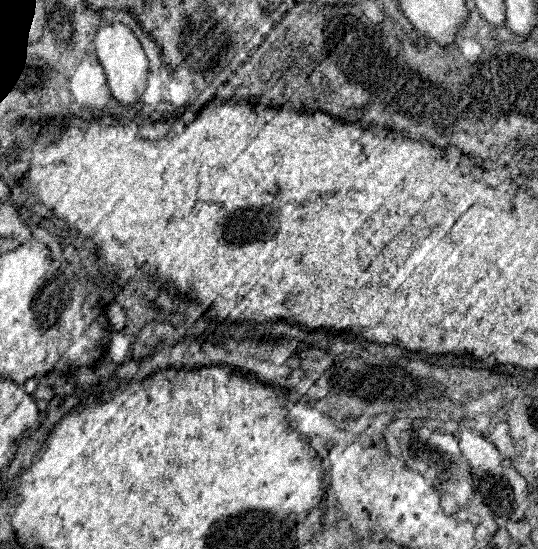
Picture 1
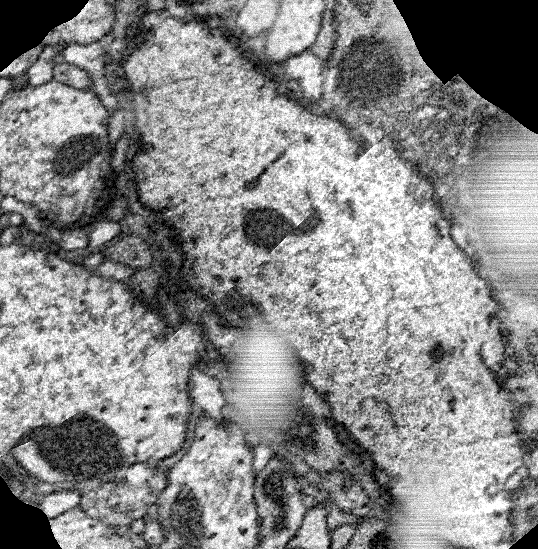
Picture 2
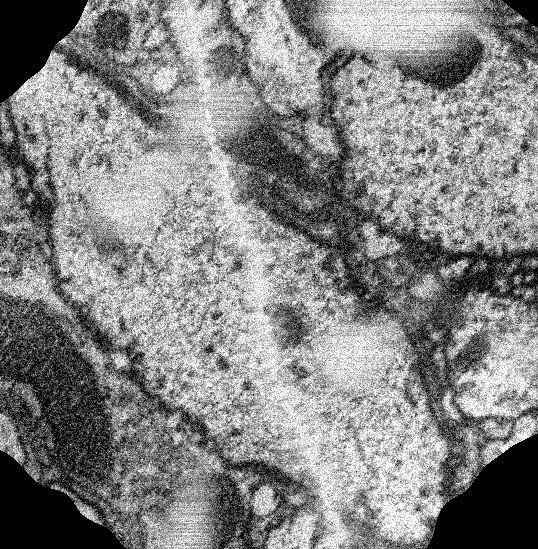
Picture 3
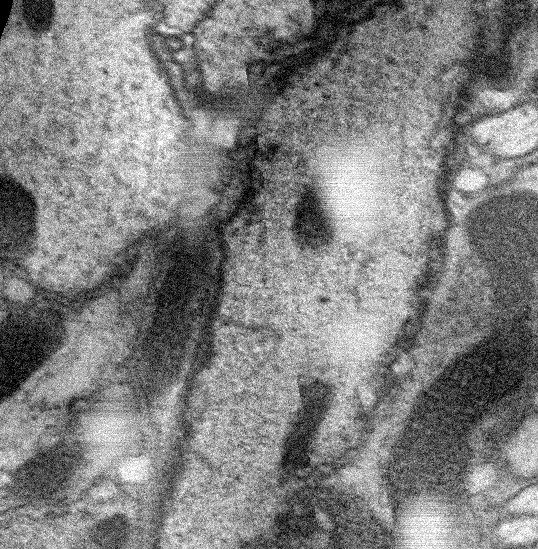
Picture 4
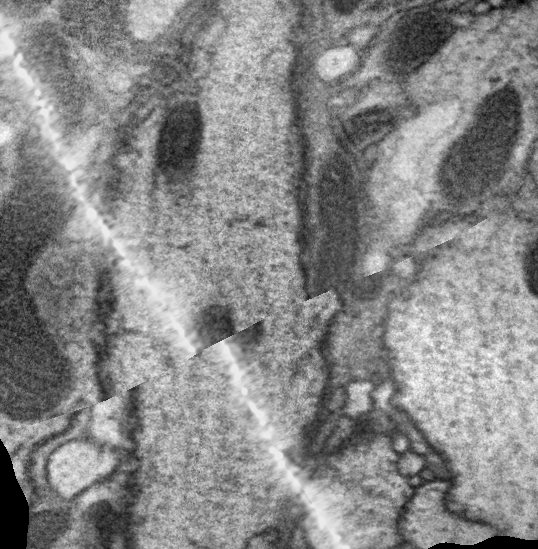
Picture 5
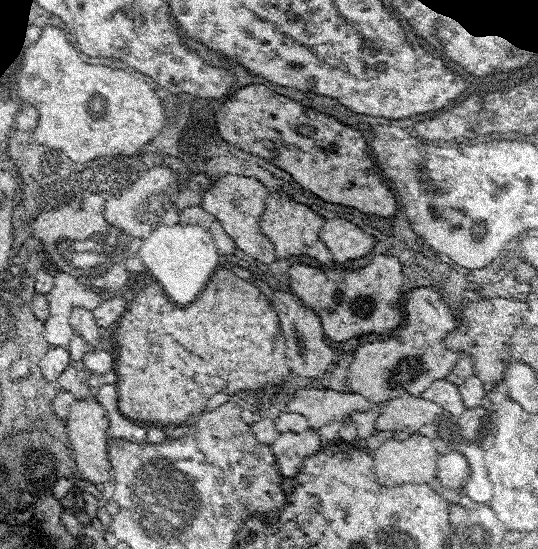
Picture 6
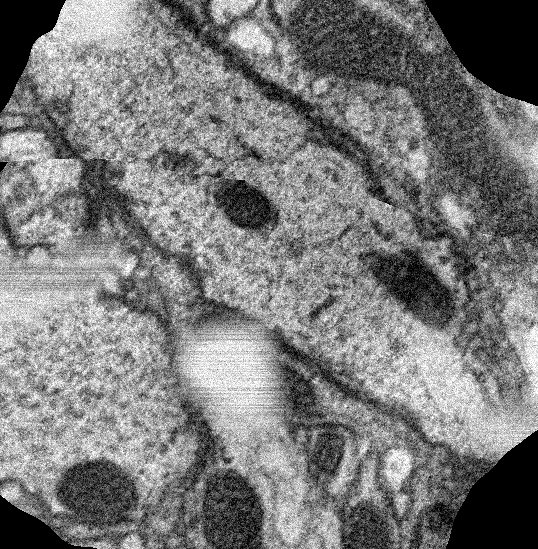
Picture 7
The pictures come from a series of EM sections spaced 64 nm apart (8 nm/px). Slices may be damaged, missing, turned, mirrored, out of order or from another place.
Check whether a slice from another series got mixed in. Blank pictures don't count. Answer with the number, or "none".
6

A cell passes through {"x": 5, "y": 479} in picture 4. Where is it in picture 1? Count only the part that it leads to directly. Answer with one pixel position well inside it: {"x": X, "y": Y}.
{"x": 481, "y": 540}

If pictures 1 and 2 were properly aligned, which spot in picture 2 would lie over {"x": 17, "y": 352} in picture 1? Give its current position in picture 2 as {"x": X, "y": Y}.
{"x": 20, "y": 167}

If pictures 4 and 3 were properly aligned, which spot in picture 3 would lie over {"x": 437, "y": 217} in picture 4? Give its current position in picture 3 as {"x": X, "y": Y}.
{"x": 242, "y": 455}

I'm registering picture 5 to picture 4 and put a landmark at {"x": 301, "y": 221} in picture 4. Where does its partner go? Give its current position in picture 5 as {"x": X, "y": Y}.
{"x": 226, "y": 317}

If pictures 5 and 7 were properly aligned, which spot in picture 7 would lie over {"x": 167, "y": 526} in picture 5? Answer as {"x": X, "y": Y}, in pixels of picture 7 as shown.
{"x": 133, "y": 27}

